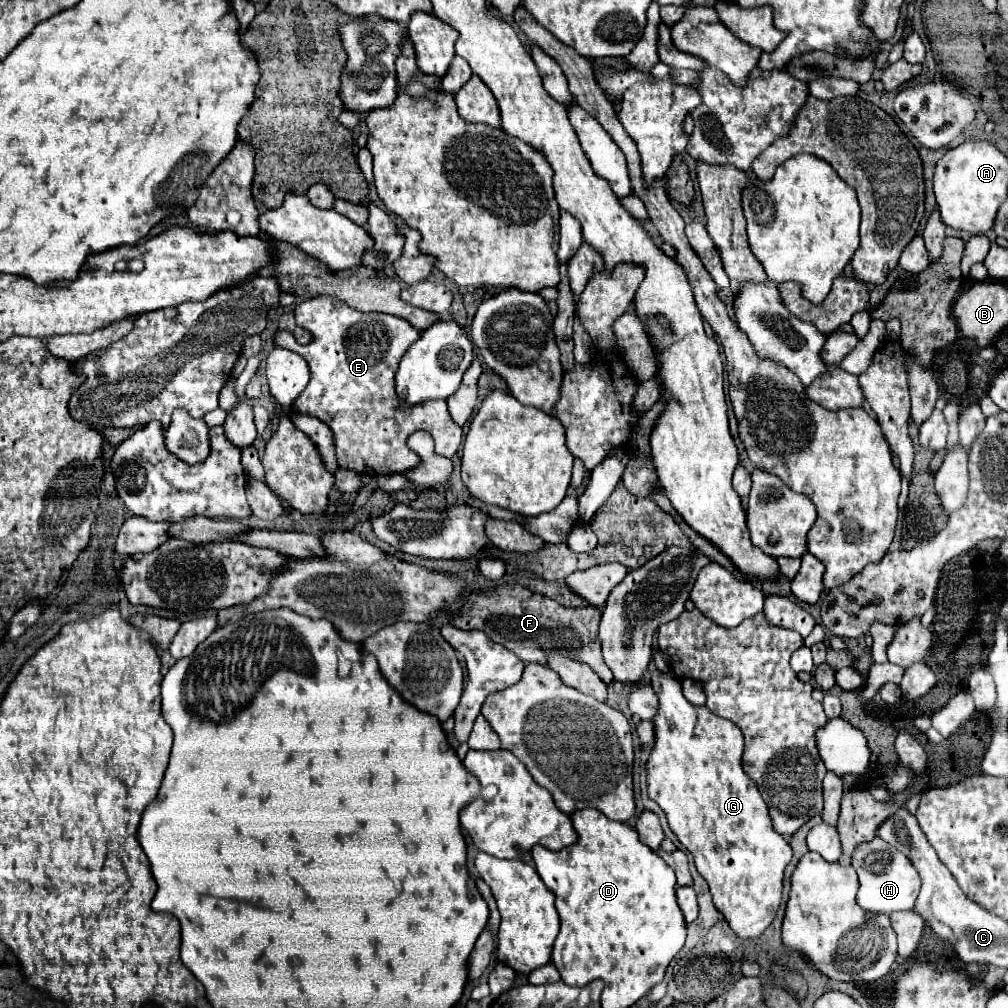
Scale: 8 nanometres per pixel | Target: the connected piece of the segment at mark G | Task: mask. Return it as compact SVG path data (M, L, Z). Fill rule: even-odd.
M654 669L652 689L660 699L660 707L654 719L656 743L646 763L648 795L666 813L668 825L680 843L694 855L696 869L706 879L712 901L728 921L730 929L740 939L760 937L780 907L784 869L792 859L792 849L788 841L772 829L766 803L760 797L754 781L742 769L744 737L740 729L732 725L732 721L724 721L722 717L708 713L706 707L694 707L688 703L676 675L664 675L662 671Z

